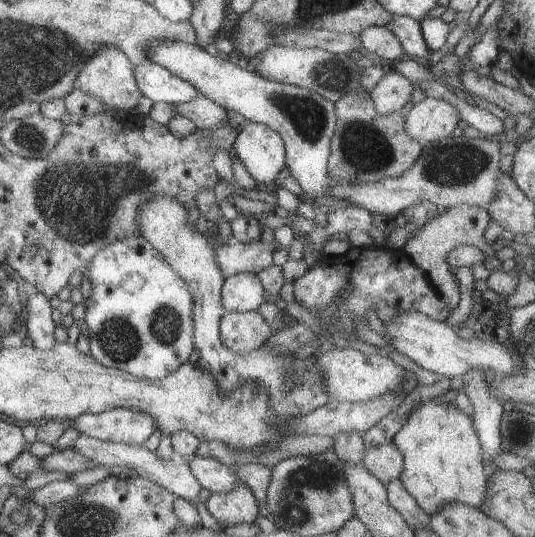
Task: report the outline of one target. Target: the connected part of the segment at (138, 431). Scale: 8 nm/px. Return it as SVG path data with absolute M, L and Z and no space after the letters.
M113 408L98 414L85 412L75 416L70 424L79 434L104 442L121 442L139 446L156 429L152 417L147 414Z

